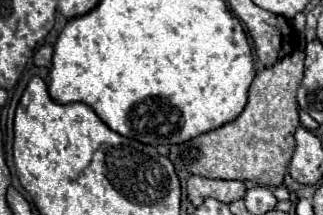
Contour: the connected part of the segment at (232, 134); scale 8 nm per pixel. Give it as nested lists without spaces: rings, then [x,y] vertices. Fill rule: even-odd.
[[[296,51],[286,55],[276,67],[260,71],[250,85],[244,111],[234,121],[182,145],[172,145],[168,159],[176,171],[188,171],[208,179],[238,179],[264,187],[280,187],[296,149],[294,133],[300,127],[296,91],[304,77],[304,57],[304,51]]]

